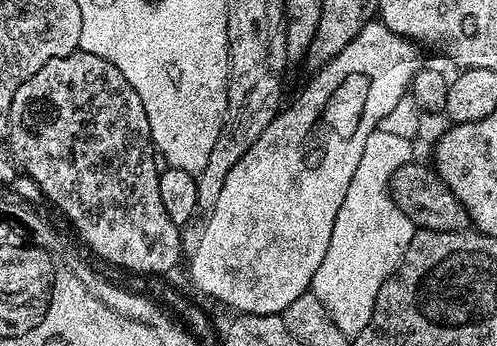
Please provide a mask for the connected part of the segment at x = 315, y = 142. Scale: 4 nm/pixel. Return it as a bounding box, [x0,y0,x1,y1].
[191,19,425,315]

